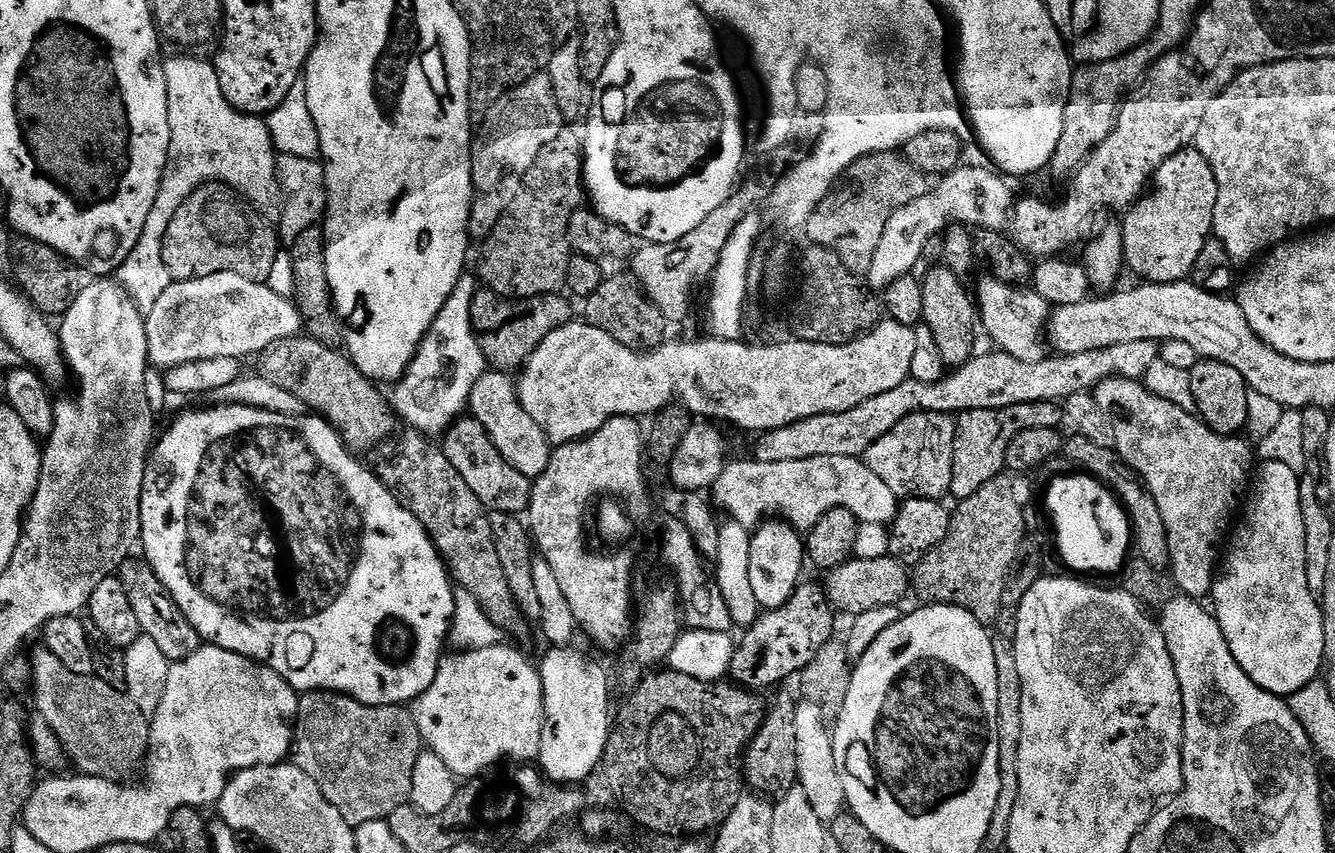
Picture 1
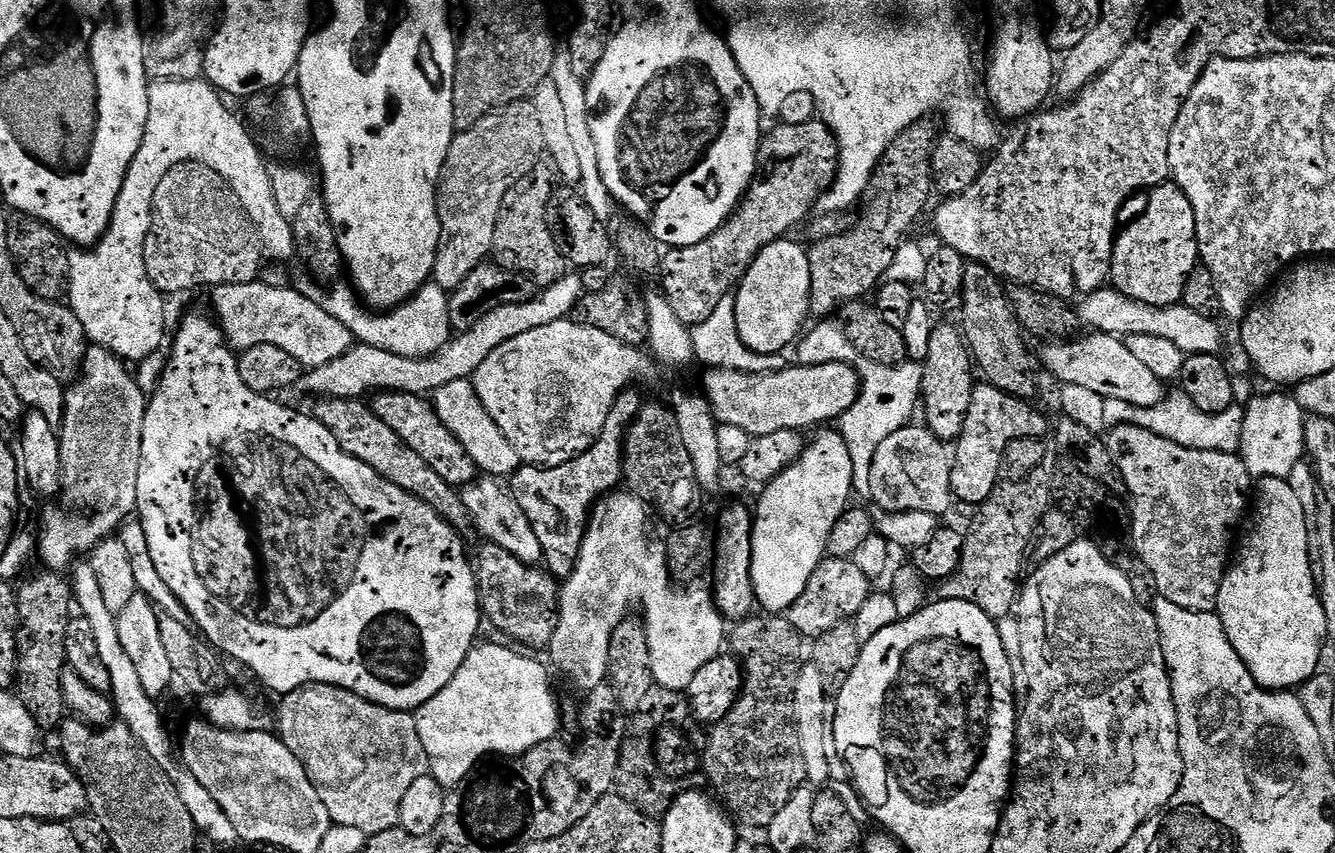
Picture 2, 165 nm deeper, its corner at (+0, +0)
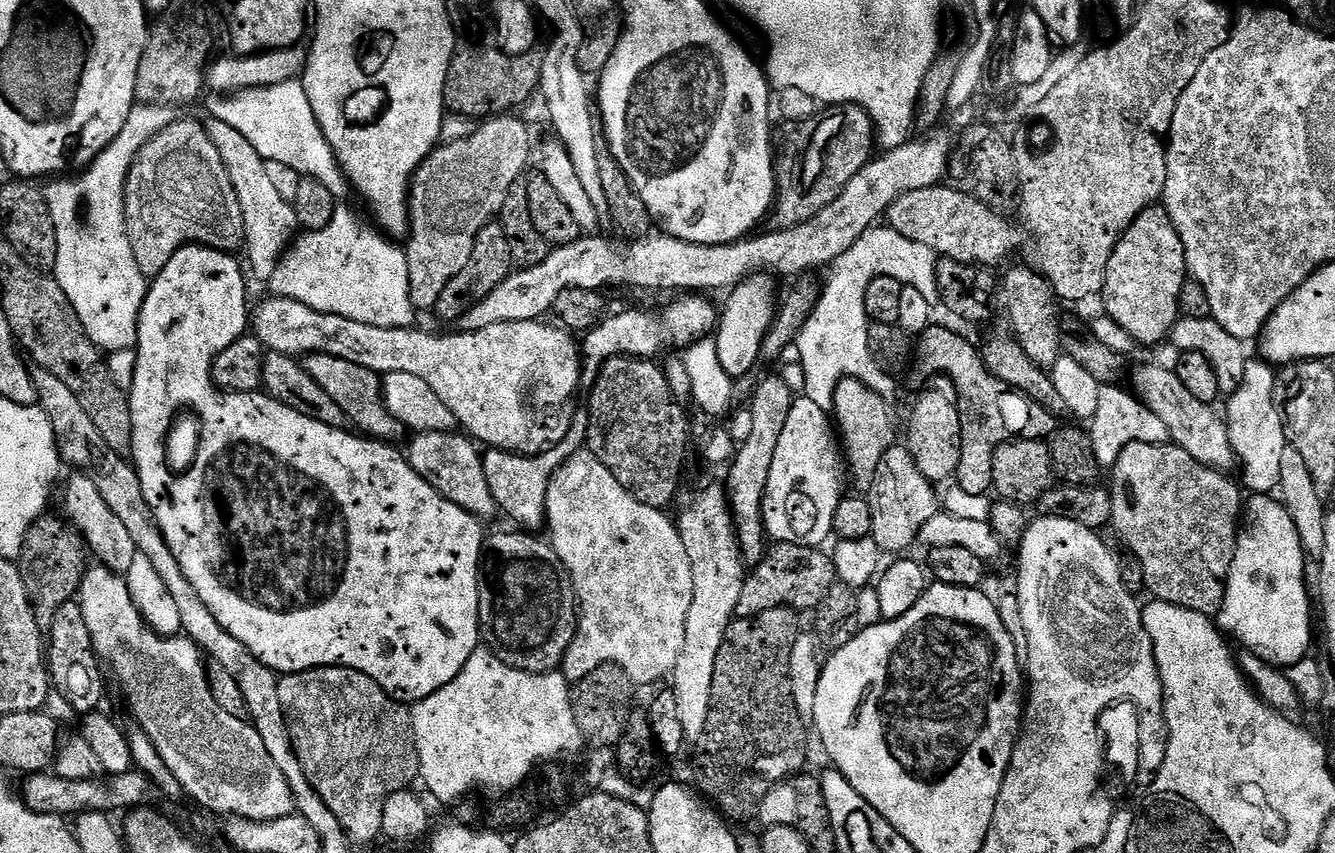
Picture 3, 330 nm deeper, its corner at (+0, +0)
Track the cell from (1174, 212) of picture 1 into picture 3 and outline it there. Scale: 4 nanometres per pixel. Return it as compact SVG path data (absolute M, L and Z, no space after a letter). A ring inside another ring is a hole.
M1162 206L1150 207L1126 229L1116 249L1110 254L1102 293L1103 311L1114 322L1118 322L1118 326L1122 326L1122 330L1126 330L1126 334L1130 334L1137 345L1160 344L1166 340L1180 316L1180 295L1187 276L1186 254L1174 222Z

